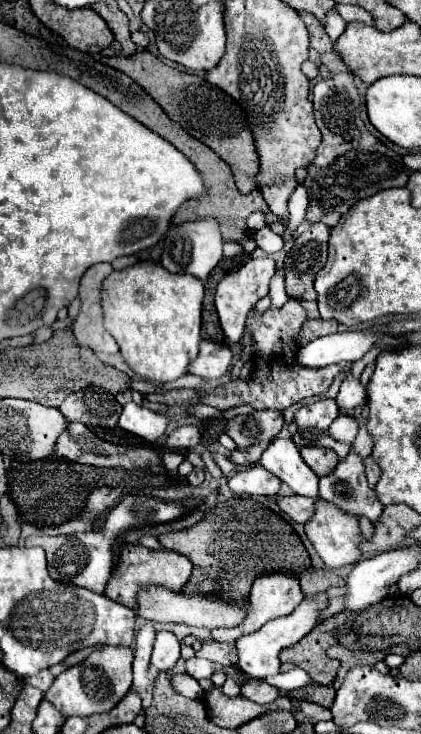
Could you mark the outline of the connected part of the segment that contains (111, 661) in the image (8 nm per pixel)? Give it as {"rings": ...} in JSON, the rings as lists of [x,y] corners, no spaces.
{"rings":[[[104,646],[102,650],[92,652],[84,662],[68,668],[62,672],[50,690],[44,694],[44,698],[60,710],[64,718],[80,716],[88,718],[94,714],[110,712],[126,692],[130,692],[132,686],[132,654],[134,650],[130,646]]]}

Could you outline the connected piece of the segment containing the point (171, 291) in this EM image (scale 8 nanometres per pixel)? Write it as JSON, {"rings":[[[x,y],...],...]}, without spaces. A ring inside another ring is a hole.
{"rings":[[[140,262],[124,270],[114,270],[104,280],[102,306],[104,326],[120,346],[126,364],[144,380],[154,384],[168,384],[188,374],[190,362],[198,356],[200,346],[200,312],[204,300],[204,284],[194,276],[180,276],[166,272],[160,264]]]}

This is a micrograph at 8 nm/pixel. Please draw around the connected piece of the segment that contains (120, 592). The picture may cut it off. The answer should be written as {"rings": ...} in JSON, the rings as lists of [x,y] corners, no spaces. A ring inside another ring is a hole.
{"rings":[[[124,544],[120,550],[120,560],[106,584],[106,596],[114,602],[120,602],[132,610],[138,610],[138,592],[146,590],[148,586],[162,586],[172,592],[182,592],[186,582],[190,580],[192,564],[186,556],[172,552],[172,550],[150,550],[144,546]]]}

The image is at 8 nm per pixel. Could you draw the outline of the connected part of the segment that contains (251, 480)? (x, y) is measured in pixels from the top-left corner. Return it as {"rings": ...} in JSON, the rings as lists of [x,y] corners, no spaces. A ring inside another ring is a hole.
{"rings":[[[260,464],[234,474],[228,486],[238,496],[278,496],[280,492],[280,480]]]}

